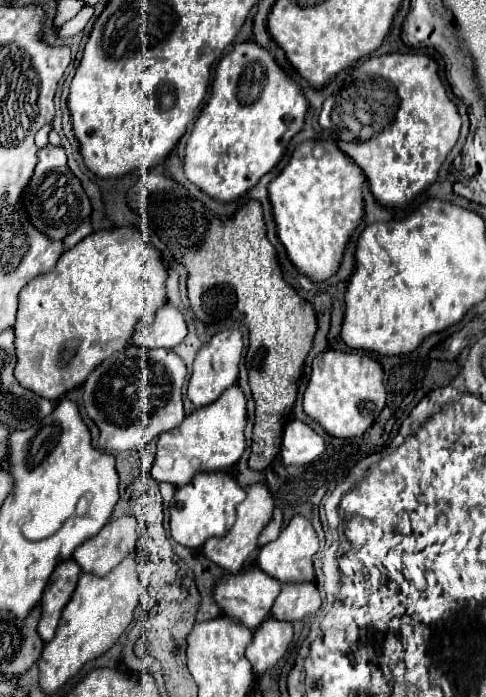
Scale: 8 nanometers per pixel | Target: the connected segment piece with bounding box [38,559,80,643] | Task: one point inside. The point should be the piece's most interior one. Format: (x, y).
(62, 583)

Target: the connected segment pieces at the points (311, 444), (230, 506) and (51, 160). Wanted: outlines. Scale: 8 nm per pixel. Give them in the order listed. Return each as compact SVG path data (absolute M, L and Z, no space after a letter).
M292 419L284 427L284 437L282 437L282 461L286 465L304 465L312 463L324 453L324 439L306 423L300 419Z
M200 473L192 483L176 489L176 495L170 501L170 537L188 549L200 549L208 537L224 535L234 519L236 507L244 501L246 493L228 473Z
M46 145L38 151L34 177L28 185L28 193L24 193L24 207L32 219L32 225L50 239L64 239L90 215L92 207L88 195L84 193L80 179L70 171L62 147Z

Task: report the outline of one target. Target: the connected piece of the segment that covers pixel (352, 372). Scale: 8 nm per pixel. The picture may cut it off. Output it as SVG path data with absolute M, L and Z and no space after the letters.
M324 351L312 361L312 375L304 391L304 411L332 437L348 439L362 435L386 405L382 365L360 353Z

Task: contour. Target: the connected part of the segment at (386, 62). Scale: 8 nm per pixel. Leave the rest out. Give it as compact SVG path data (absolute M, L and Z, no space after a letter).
M390 53L382 57L370 57L364 63L356 63L348 71L334 77L332 85L336 91L324 101L320 119L330 129L336 145L364 171L370 191L376 201L384 207L404 207L418 193L428 189L448 153L454 149L460 135L460 115L456 105L450 101L440 77L438 65L426 55L400 55Z

